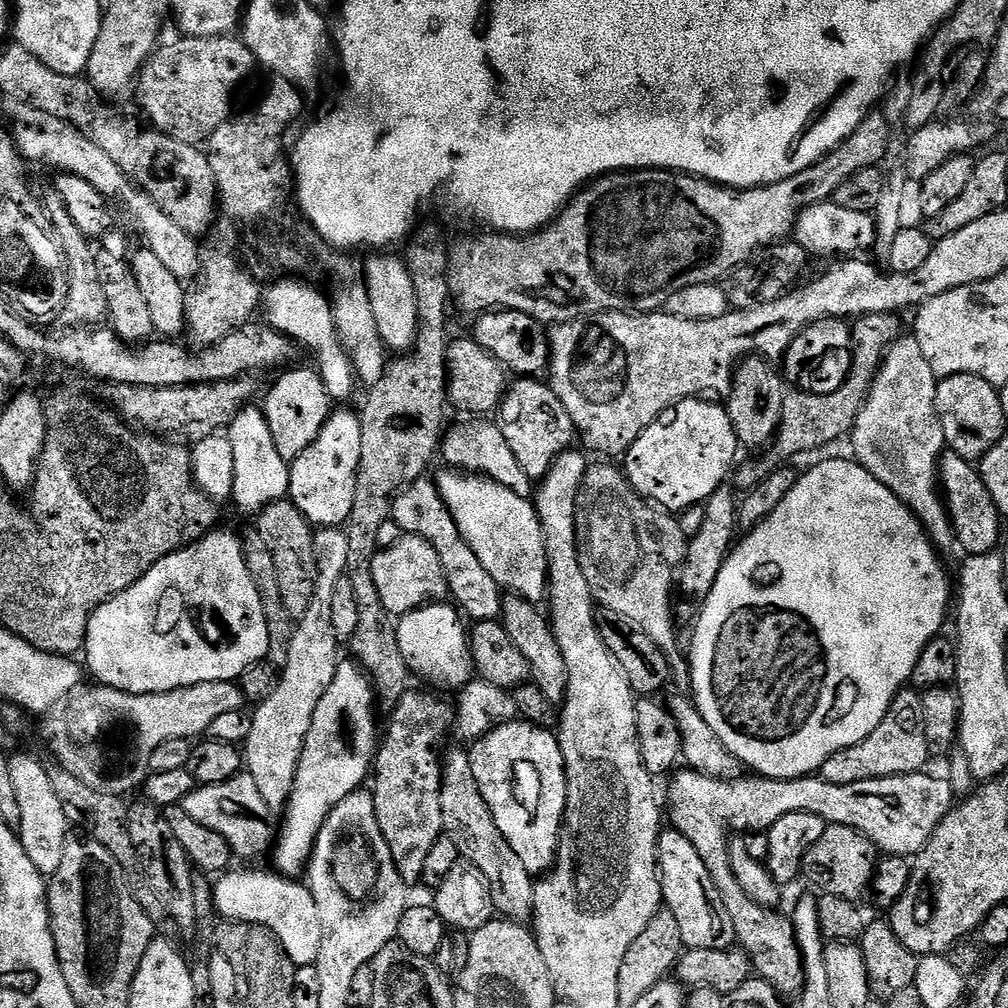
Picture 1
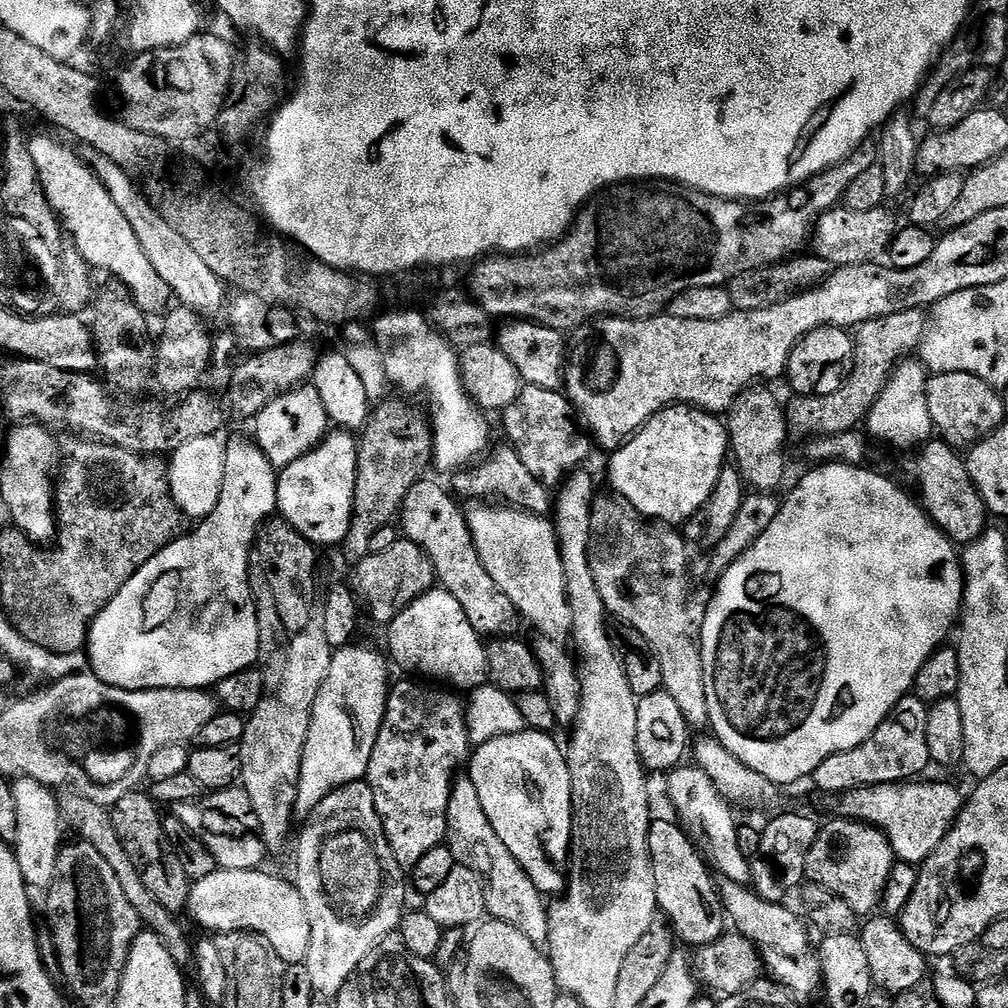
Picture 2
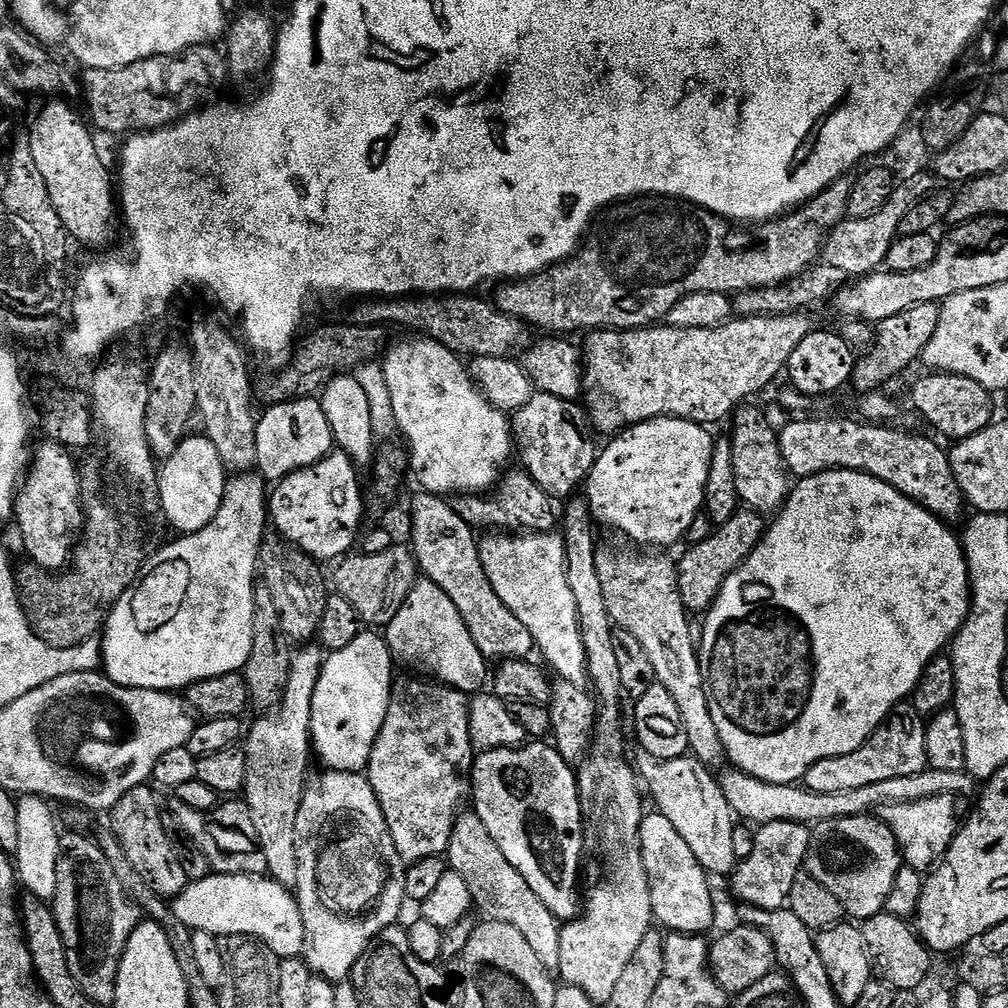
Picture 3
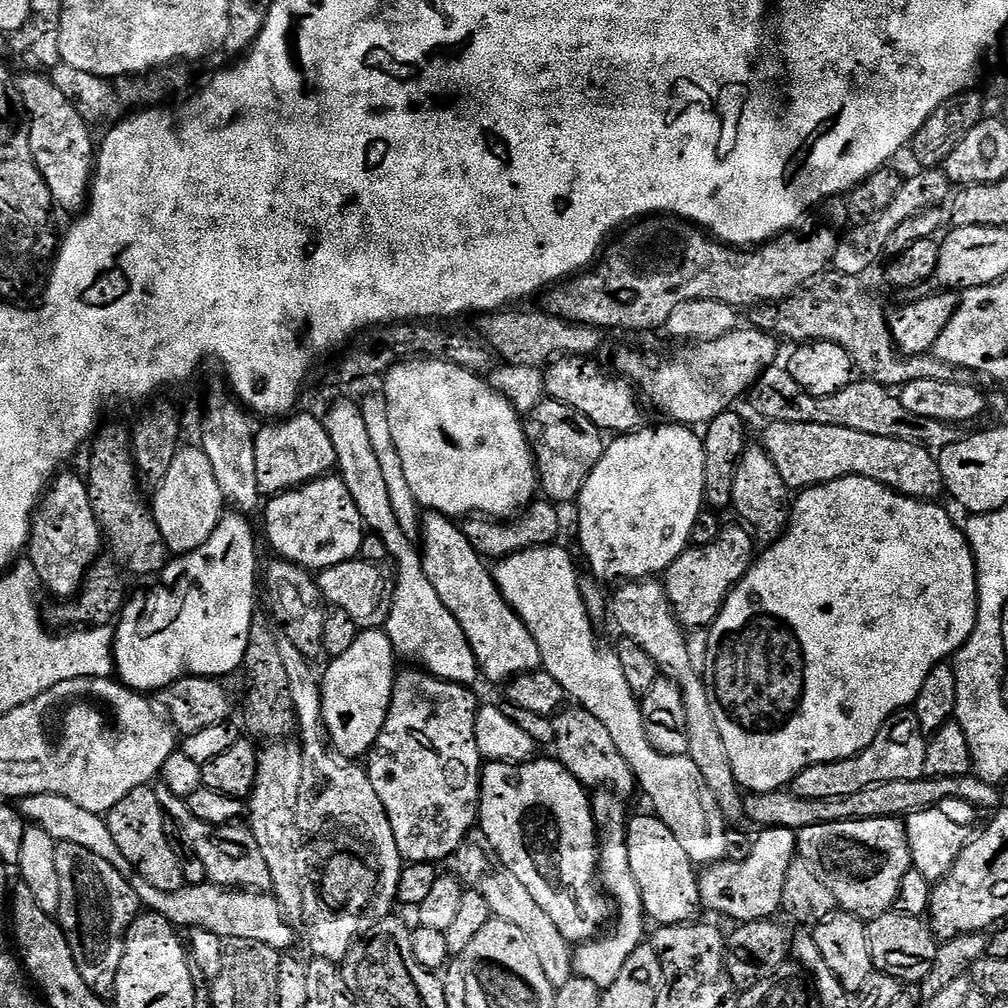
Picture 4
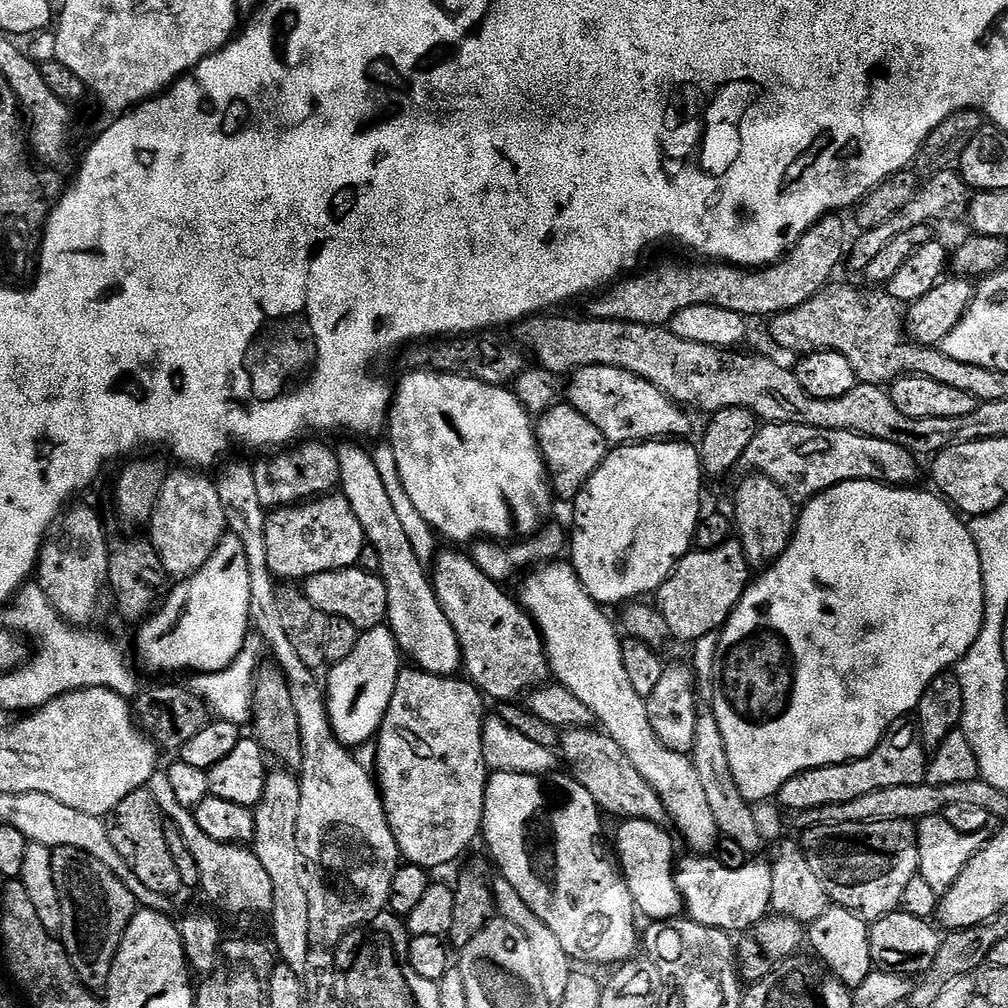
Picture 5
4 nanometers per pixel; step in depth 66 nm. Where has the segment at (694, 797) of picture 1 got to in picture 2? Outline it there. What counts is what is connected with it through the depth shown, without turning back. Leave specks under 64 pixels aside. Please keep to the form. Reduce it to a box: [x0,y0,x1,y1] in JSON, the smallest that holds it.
[716,782,965,1006]

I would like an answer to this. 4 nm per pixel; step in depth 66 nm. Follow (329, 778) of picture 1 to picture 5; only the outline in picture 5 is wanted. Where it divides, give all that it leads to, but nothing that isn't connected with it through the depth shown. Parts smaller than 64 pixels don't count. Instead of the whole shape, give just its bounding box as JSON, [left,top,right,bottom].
[326,626,402,746]

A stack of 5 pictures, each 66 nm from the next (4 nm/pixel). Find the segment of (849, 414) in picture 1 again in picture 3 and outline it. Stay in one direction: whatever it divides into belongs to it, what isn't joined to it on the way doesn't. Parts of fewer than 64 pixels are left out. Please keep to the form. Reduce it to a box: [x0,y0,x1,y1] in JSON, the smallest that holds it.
[851,304,940,394]

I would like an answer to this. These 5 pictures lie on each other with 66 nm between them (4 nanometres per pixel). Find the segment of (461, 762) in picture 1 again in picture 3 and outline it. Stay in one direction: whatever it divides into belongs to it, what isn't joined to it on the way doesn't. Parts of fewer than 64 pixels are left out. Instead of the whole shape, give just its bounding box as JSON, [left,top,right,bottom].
[446,810,562,970]

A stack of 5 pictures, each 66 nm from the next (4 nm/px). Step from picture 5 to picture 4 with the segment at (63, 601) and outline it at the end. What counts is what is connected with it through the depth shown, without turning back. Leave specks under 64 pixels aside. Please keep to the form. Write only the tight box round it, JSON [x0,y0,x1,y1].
[26,471,102,598]

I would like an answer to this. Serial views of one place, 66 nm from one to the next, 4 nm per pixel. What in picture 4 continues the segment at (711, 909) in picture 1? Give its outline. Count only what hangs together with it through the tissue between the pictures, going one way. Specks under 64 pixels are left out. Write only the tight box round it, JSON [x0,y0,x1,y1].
[628,814,701,925]

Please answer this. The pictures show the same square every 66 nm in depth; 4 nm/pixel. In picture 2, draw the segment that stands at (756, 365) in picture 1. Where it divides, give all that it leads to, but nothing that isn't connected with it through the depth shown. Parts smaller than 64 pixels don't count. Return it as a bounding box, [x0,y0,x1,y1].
[726,386,790,493]

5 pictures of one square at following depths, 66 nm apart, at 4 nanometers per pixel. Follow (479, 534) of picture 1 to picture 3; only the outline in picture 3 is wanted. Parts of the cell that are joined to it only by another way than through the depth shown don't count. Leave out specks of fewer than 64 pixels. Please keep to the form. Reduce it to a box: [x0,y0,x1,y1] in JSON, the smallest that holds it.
[479,532,588,685]

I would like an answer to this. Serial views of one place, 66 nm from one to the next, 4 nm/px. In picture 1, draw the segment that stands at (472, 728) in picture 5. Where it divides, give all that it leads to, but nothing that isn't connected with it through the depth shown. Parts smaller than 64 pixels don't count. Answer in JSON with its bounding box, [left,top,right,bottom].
[370,691,454,886]

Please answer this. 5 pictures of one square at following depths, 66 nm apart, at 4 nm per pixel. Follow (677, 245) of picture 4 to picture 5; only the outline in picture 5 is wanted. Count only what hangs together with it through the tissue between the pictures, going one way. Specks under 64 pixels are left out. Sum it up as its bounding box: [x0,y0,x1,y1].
[587,214,849,326]

